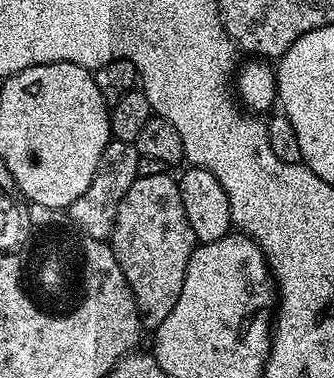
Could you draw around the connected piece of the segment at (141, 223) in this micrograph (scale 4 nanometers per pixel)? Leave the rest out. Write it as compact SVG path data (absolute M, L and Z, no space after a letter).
M169 175L139 177L129 185L129 193L125 193L117 209L109 240L147 329L159 327L173 313L173 305L181 297L181 285L185 285L189 257L197 246L193 229L189 229L189 217L185 217L185 205L181 205L179 184Z

